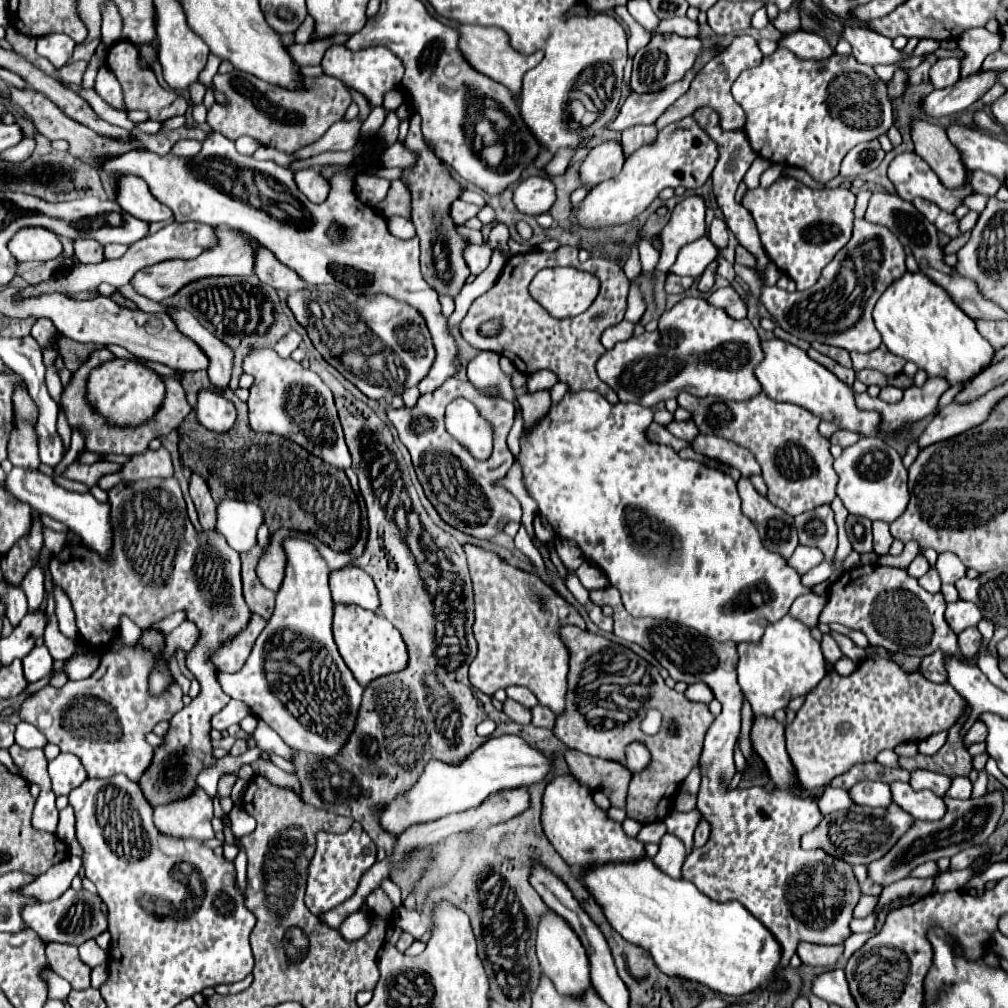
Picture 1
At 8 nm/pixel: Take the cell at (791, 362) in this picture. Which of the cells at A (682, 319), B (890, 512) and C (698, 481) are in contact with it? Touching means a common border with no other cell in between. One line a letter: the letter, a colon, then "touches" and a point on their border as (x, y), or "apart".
A: touches (756, 366)
B: touches (875, 438)
C: apart

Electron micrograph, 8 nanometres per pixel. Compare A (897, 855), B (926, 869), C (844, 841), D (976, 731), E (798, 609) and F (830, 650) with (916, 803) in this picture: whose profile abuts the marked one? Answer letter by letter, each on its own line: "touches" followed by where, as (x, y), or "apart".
A: touches (934, 820)
B: apart
C: touches (904, 810)
D: apart
E: apart
F: apart

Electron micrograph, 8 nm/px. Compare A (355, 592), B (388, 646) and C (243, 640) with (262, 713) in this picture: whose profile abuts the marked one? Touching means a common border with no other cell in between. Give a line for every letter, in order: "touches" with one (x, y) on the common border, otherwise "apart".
A: touches (329, 589)
B: touches (339, 651)
C: touches (249, 653)

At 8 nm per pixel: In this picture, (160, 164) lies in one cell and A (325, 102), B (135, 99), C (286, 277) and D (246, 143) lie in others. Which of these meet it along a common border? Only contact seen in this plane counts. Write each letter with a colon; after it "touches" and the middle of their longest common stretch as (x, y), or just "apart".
A: touches (221, 134)
B: apart
C: touches (280, 260)
D: touches (239, 151)

